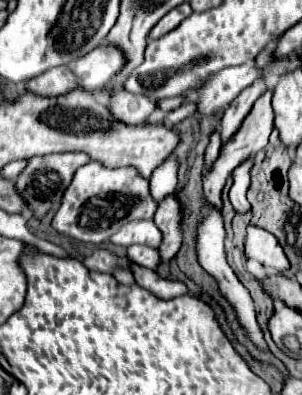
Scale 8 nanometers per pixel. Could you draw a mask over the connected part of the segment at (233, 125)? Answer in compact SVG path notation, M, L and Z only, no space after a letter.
M262 78L262 82L254 82L252 86L242 90L242 94L238 94L238 98L234 98L234 102L230 102L230 106L226 108L226 112L222 116L222 132L220 132L222 146L232 140L232 136L238 132L242 120L252 110L256 98L260 98L264 94L264 90L266 90L266 80Z

